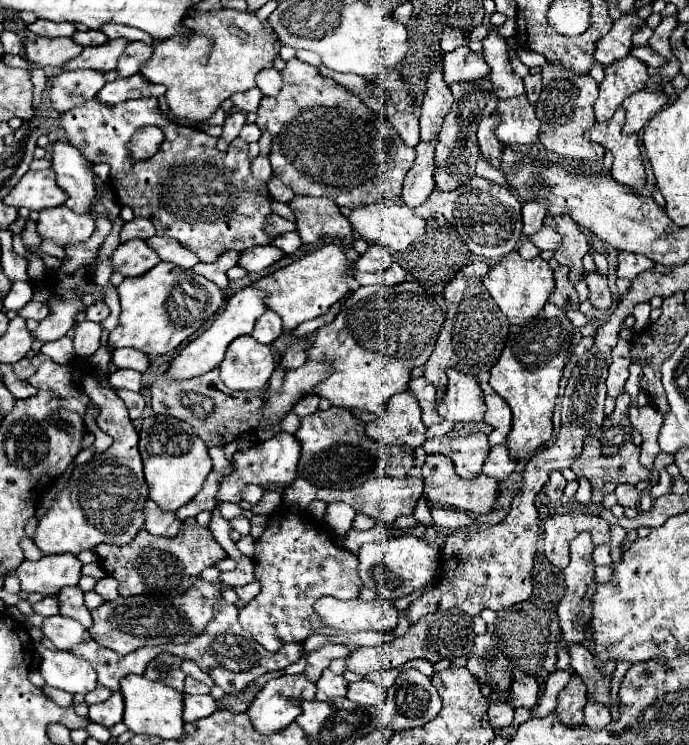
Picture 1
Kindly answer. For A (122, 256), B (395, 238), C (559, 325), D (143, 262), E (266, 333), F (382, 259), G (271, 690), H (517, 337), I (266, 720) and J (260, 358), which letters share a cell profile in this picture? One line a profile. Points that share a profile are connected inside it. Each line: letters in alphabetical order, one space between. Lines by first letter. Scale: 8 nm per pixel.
A D
B
C H
E
F
G I
J

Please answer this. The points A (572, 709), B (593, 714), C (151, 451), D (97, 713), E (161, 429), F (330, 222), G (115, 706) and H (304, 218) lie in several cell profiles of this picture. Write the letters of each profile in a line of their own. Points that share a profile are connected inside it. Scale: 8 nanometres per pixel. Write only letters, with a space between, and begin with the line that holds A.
A
B
C E
D G
F H

